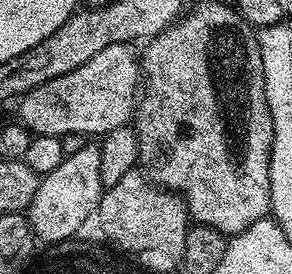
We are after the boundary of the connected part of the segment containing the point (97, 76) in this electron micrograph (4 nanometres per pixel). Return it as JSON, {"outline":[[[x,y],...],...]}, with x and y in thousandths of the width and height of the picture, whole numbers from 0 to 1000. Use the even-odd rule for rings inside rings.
{"outline":[[[452,157],[366,164],[366,179],[325,193],[271,252],[243,252],[216,281],[175,281],[175,296],[147,296],[147,310],[75,347],[55,380],[55,431],[113,493],[356,500],[380,471],[425,464],[459,431],[486,303],[473,175]]]}

